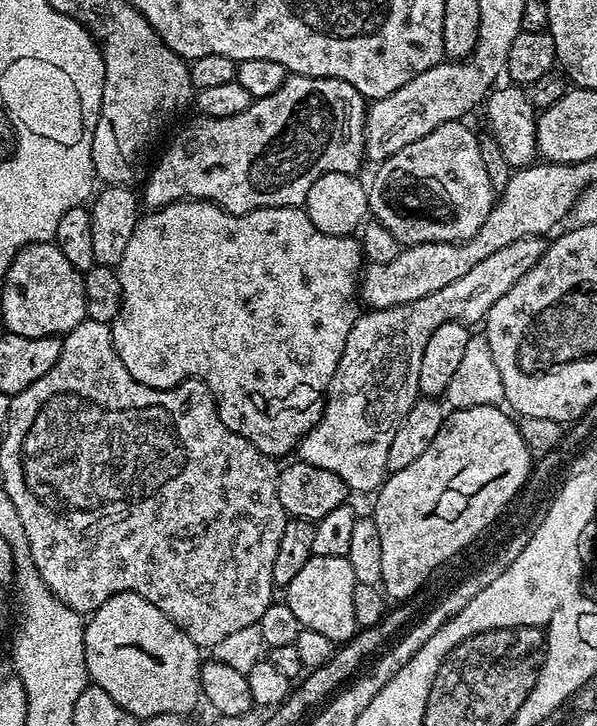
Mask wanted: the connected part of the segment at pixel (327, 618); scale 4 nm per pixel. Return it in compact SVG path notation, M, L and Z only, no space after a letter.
M312 556L306 566L288 583L286 602L298 618L301 628L309 628L330 638L338 646L356 635L358 629L354 618L354 569L347 556L326 558Z

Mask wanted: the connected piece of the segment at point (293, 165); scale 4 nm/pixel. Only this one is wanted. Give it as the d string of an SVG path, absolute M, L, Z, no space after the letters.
M288 75L282 82L282 86L278 86L278 90L274 90L274 94L270 94L261 100L253 100L252 105L246 110L242 110L242 114L234 114L234 118L222 118L221 120L205 119L204 124L188 124L172 141L168 144L168 149L160 156L160 161L156 165L151 165L150 171L147 173L144 184L144 196L142 192L142 204L145 209L165 208L167 204L173 204L176 200L211 200L212 203L224 208L228 212L241 216L247 212L253 212L259 208L295 208L303 205L310 191L310 186L317 182L324 174L330 174L332 171L342 171L348 173L359 173L360 163L365 163L364 154L364 117L366 115L366 101L362 94L358 94L358 90L354 90L354 86L350 86L350 82L342 82L338 78L314 78L313 76L294 76Z

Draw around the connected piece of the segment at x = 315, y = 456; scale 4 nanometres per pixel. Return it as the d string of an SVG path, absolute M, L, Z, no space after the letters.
M527 236L510 246L502 246L490 258L478 262L462 278L402 306L368 310L357 315L346 338L342 358L328 387L324 414L298 445L299 459L310 466L322 466L338 474L353 493L375 493L389 475L386 454L398 426L420 396L418 370L430 334L446 322L458 321L469 326L483 321L484 315L542 258L546 244L539 236Z

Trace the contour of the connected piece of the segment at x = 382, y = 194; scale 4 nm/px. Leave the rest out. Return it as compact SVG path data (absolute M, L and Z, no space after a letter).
M451 120L426 134L426 138L418 138L418 142L410 142L410 146L402 146L398 154L389 160L379 161L376 173L367 185L368 211L371 219L382 222L394 238L398 238L401 246L422 244L424 242L450 242L468 240L478 234L478 226L486 222L486 214L490 214L494 203L494 193L490 186L490 177L486 174L486 165L482 163L482 154L478 151L478 135L467 128L467 123Z

